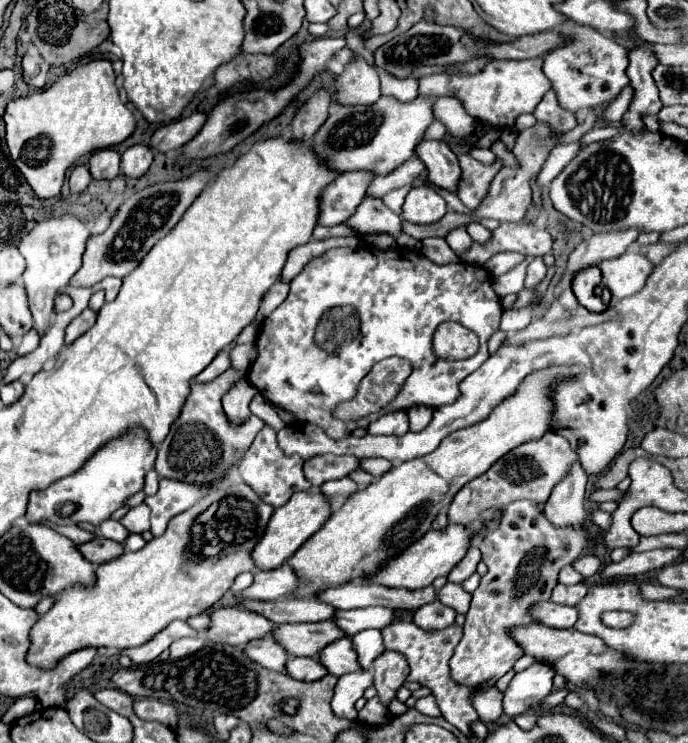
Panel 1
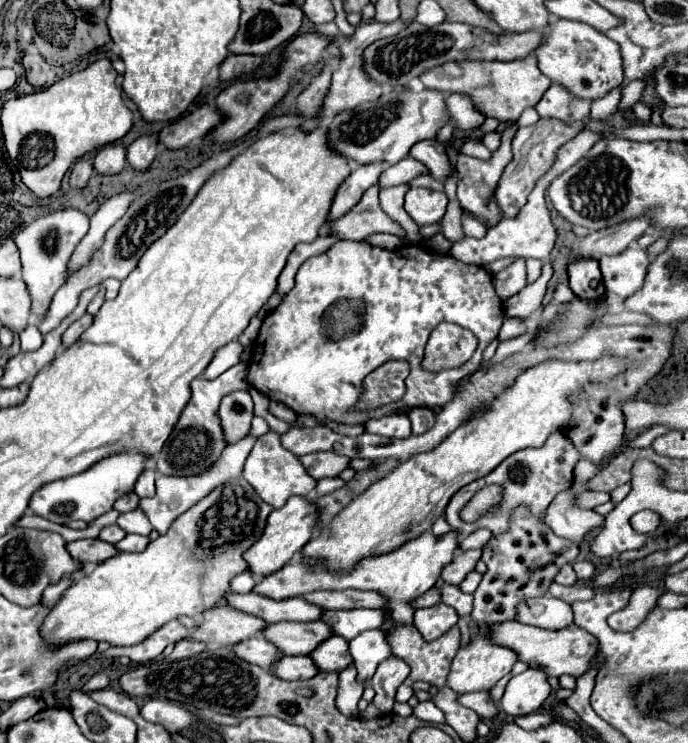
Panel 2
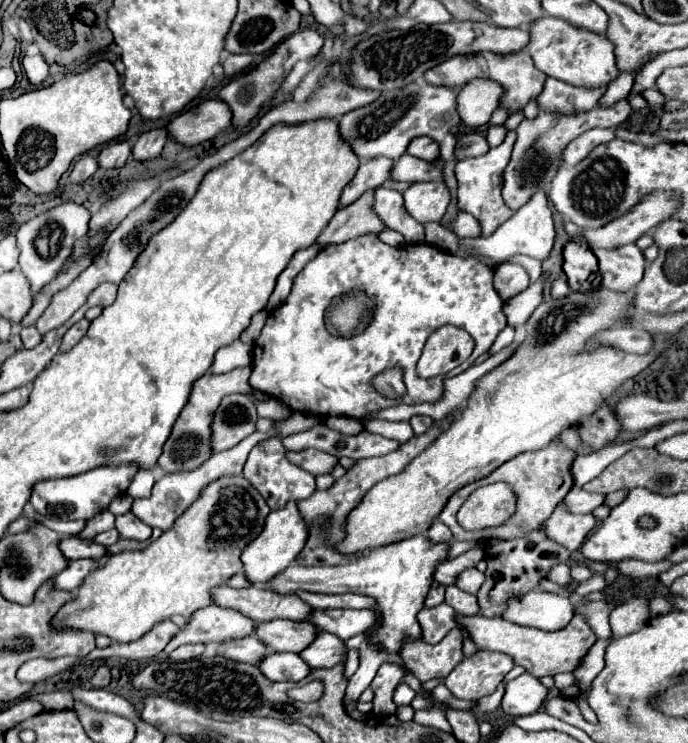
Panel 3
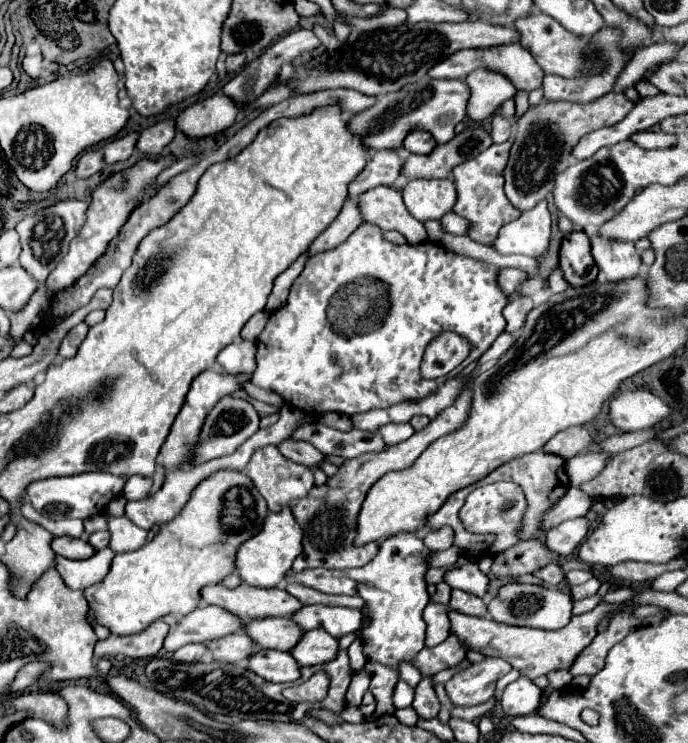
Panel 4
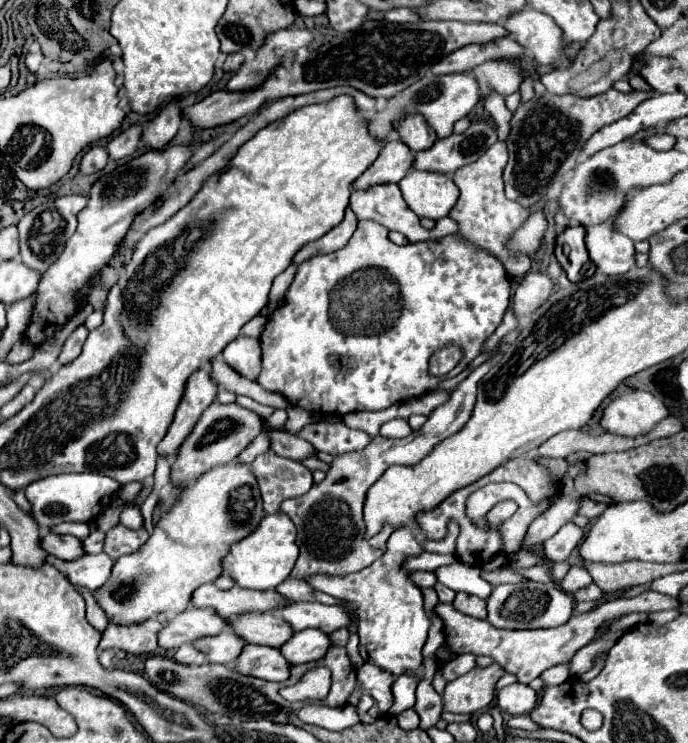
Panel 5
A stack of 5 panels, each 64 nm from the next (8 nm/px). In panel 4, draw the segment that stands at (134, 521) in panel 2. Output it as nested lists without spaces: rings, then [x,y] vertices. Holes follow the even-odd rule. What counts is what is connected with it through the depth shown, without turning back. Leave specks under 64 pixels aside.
[[[110,518],[108,522],[108,532],[110,532],[110,548],[114,554],[124,554],[124,552],[134,552],[138,550],[144,542],[148,532],[134,526],[128,518]]]

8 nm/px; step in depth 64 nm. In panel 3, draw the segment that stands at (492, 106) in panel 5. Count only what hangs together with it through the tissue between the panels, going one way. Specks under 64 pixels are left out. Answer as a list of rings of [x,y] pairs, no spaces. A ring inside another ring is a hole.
[[[490,126],[490,128],[488,128],[488,134],[486,134],[490,146],[502,144],[502,142],[504,142],[504,136],[506,136],[506,128],[504,128],[504,126]]]

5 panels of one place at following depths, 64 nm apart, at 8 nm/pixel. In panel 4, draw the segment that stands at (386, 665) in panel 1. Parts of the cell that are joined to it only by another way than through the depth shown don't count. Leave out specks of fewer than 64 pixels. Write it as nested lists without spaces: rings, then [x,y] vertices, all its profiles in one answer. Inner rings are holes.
[[[368,662],[364,666],[364,672],[370,676],[370,692],[376,698],[376,716],[394,714],[392,690],[394,690],[394,686],[398,682],[398,670],[386,668],[384,664]]]

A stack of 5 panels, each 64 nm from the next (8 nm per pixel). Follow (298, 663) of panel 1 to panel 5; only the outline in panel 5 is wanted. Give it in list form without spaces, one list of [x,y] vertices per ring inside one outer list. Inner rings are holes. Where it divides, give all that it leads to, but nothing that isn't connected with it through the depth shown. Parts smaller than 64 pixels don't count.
[[[244,644],[244,652],[236,658],[236,672],[244,672],[248,676],[284,682],[288,678],[290,664],[284,660],[278,648],[264,648],[258,644]]]

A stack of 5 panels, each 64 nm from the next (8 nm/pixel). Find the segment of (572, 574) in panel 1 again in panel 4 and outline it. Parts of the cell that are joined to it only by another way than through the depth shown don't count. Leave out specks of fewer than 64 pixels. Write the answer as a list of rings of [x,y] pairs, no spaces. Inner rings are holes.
[[[548,564],[548,566],[540,568],[540,570],[536,570],[534,578],[540,578],[542,582],[556,586],[556,584],[560,584],[564,580],[564,574],[562,574],[562,570],[560,570],[558,564]]]

